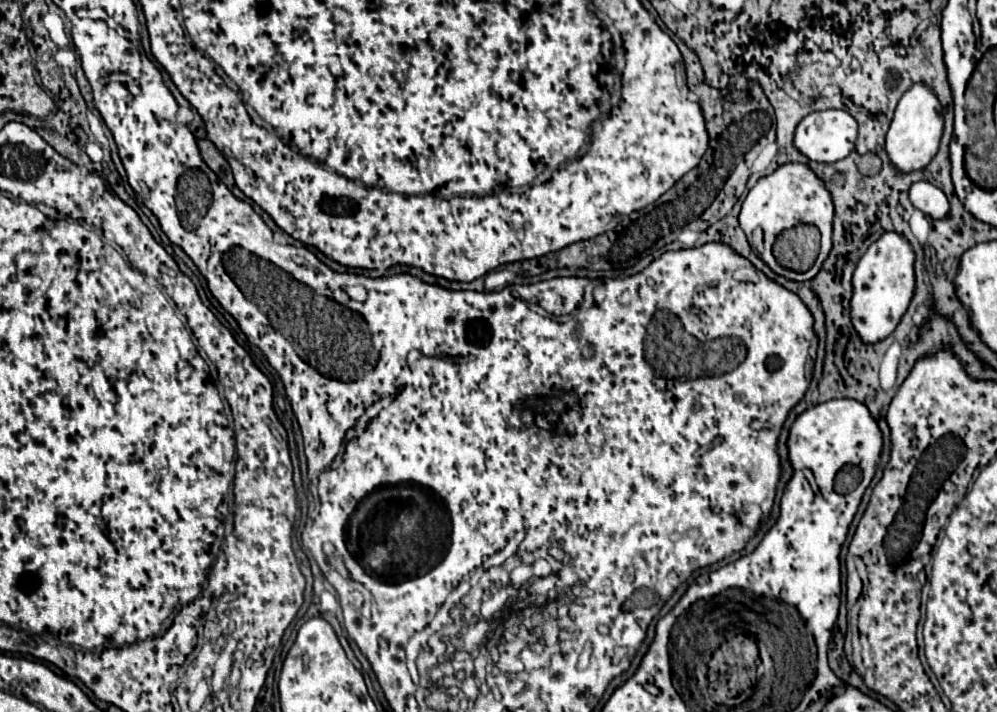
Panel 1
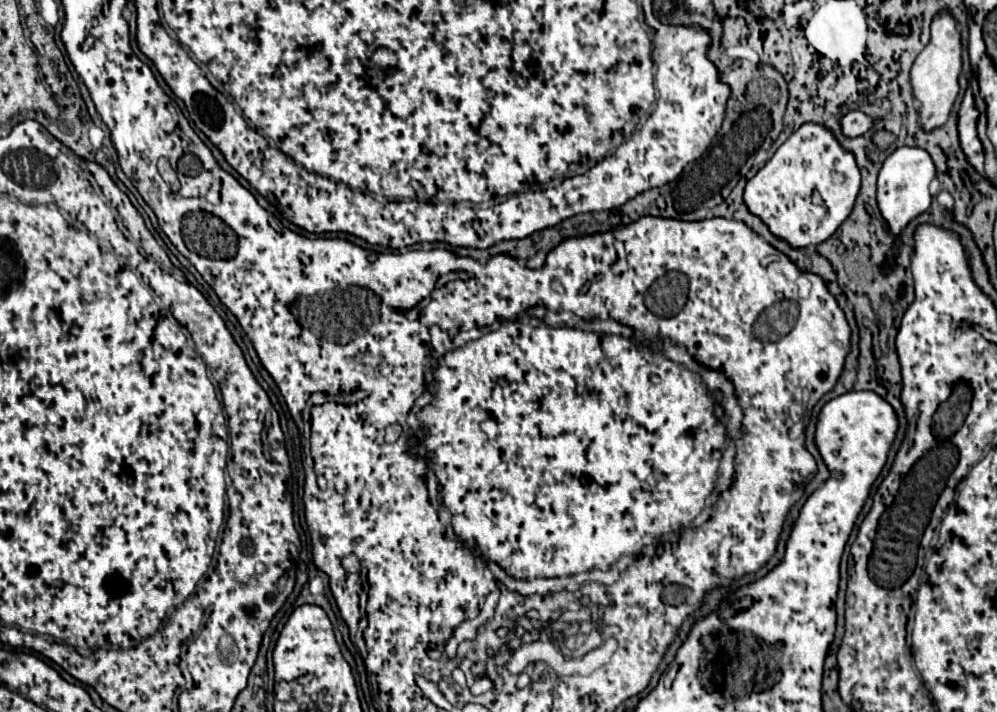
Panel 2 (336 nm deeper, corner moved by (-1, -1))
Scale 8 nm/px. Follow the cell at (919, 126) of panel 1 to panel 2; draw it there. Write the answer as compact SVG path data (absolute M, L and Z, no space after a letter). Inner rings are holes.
M944 8L932 18L930 24L930 42L914 60L910 78L914 98L920 100L920 124L926 132L942 126L952 110L952 104L958 96L958 76L962 72L962 38L956 18Z

